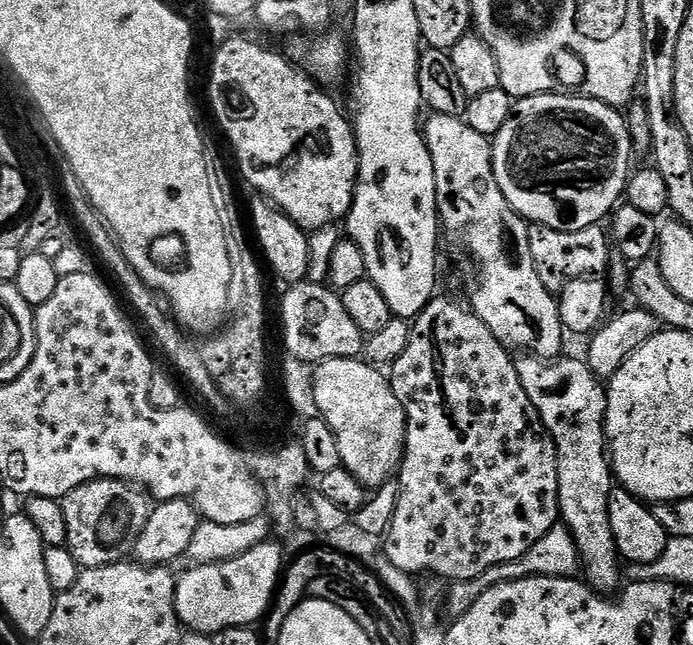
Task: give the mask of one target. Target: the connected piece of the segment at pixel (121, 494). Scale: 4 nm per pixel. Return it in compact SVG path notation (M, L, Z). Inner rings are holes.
M91 480L78 486L78 490L70 490L70 494L64 496L62 503L66 514L66 547L81 568L97 568L125 559L135 549L136 536L142 534L142 526L146 526L153 509L149 497L141 494L137 485L126 480Z

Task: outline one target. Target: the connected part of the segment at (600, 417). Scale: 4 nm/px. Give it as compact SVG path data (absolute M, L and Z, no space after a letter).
M524 354L516 360L516 369L518 378L522 378L526 398L534 402L540 421L556 447L560 520L570 530L576 543L583 579L595 592L612 594L622 584L622 557L616 549L614 530L610 530L610 494L614 487L614 473L604 435L608 390L601 377L595 376L583 359L564 359L540 360Z

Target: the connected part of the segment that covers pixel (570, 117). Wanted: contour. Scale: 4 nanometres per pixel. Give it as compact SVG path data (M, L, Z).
M549 94L547 96L525 96L515 101L512 117L502 126L502 130L492 140L492 165L494 178L498 178L498 186L502 186L502 194L506 194L506 202L519 216L533 224L550 226L550 230L586 230L586 226L594 226L609 219L610 213L621 203L625 195L628 178L633 171L632 155L634 149L628 133L628 121L617 109L600 100L592 100L589 96L579 94Z

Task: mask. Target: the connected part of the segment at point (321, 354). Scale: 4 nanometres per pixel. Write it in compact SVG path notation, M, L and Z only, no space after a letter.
M301 282L287 291L280 304L280 324L284 327L284 348L291 359L305 360L315 366L322 360L355 360L365 355L366 333L350 318L343 299L331 287Z

